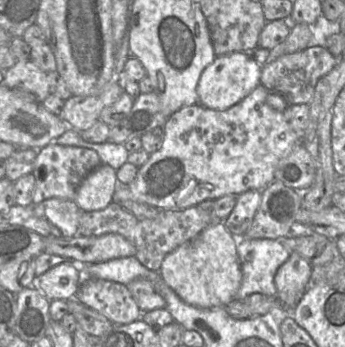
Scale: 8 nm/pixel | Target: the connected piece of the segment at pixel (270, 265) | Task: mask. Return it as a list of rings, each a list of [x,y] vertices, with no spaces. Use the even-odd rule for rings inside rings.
[[[238,238],[237,253],[242,281],[235,300],[244,300],[253,294],[275,295],[275,274],[290,252],[276,239]]]

